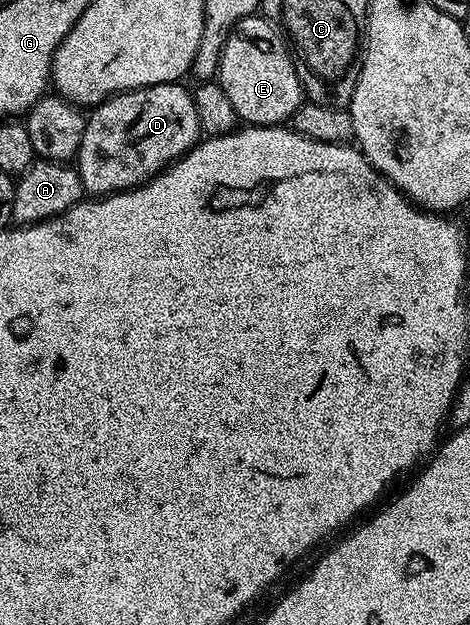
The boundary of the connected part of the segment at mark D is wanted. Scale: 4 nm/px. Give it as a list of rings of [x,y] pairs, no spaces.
[[[179,82],[176,84],[153,84],[147,88],[137,88],[131,92],[119,92],[116,96],[111,96],[109,100],[103,100],[87,115],[86,129],[84,130],[84,138],[80,142],[80,150],[76,157],[76,167],[80,178],[82,179],[83,189],[91,197],[109,196],[112,192],[121,192],[129,190],[145,184],[147,180],[151,180],[159,172],[163,172],[168,165],[173,164],[175,160],[179,160],[190,148],[194,147],[200,139],[200,129],[198,126],[198,115],[196,114],[196,106],[194,105],[194,97],[191,89],[185,88],[185,83]]]

